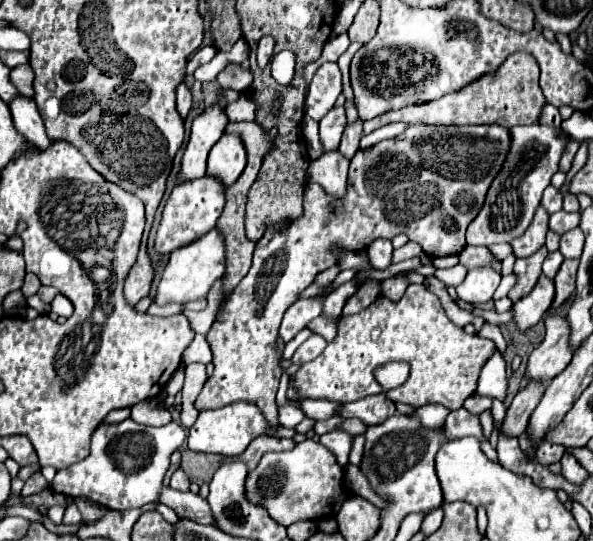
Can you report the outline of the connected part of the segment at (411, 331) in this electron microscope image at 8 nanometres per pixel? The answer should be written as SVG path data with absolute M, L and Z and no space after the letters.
M410 283L400 301L380 295L362 309L362 313L340 317L336 339L330 341L314 361L302 365L294 373L292 383L302 397L350 403L384 393L374 371L384 363L406 361L410 365L410 375L406 383L384 393L390 401L408 403L412 407L440 403L448 409L458 409L476 391L480 369L490 359L492 349L494 343L490 339L468 335L456 327L446 317L440 299L432 291L424 285Z

